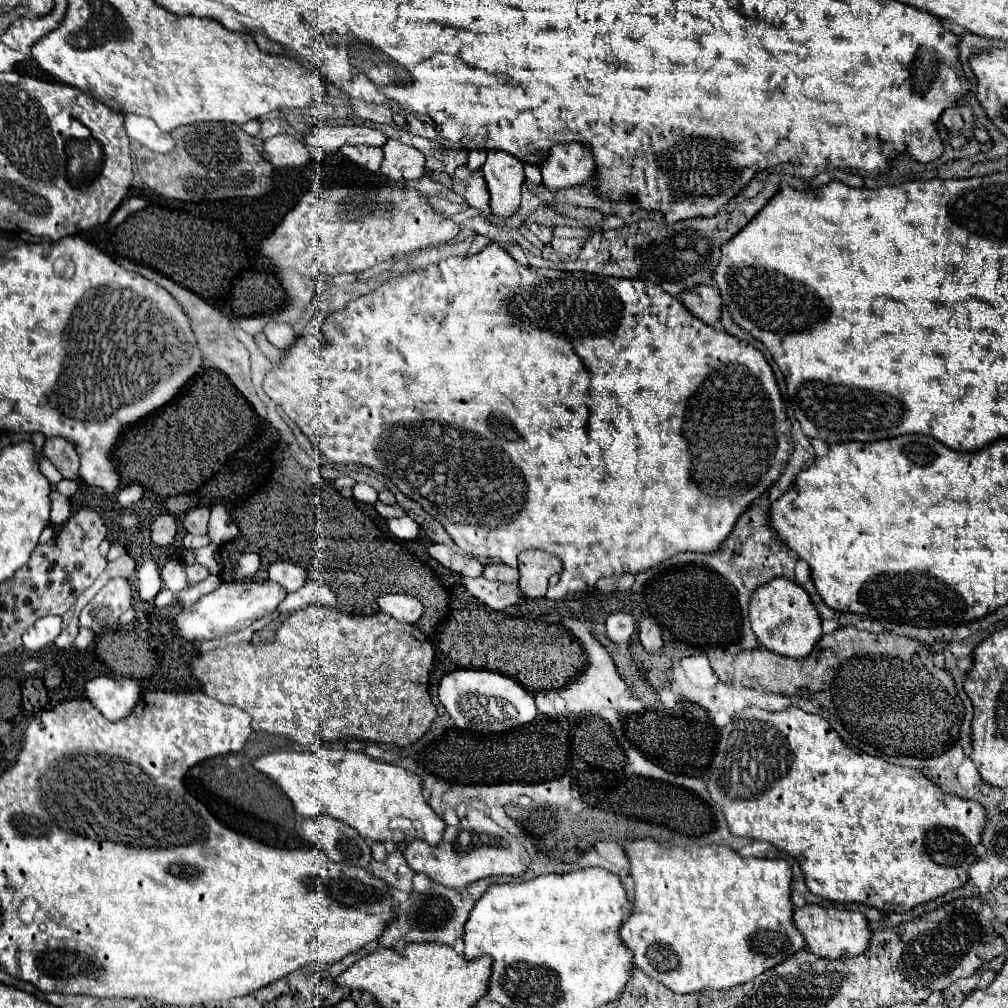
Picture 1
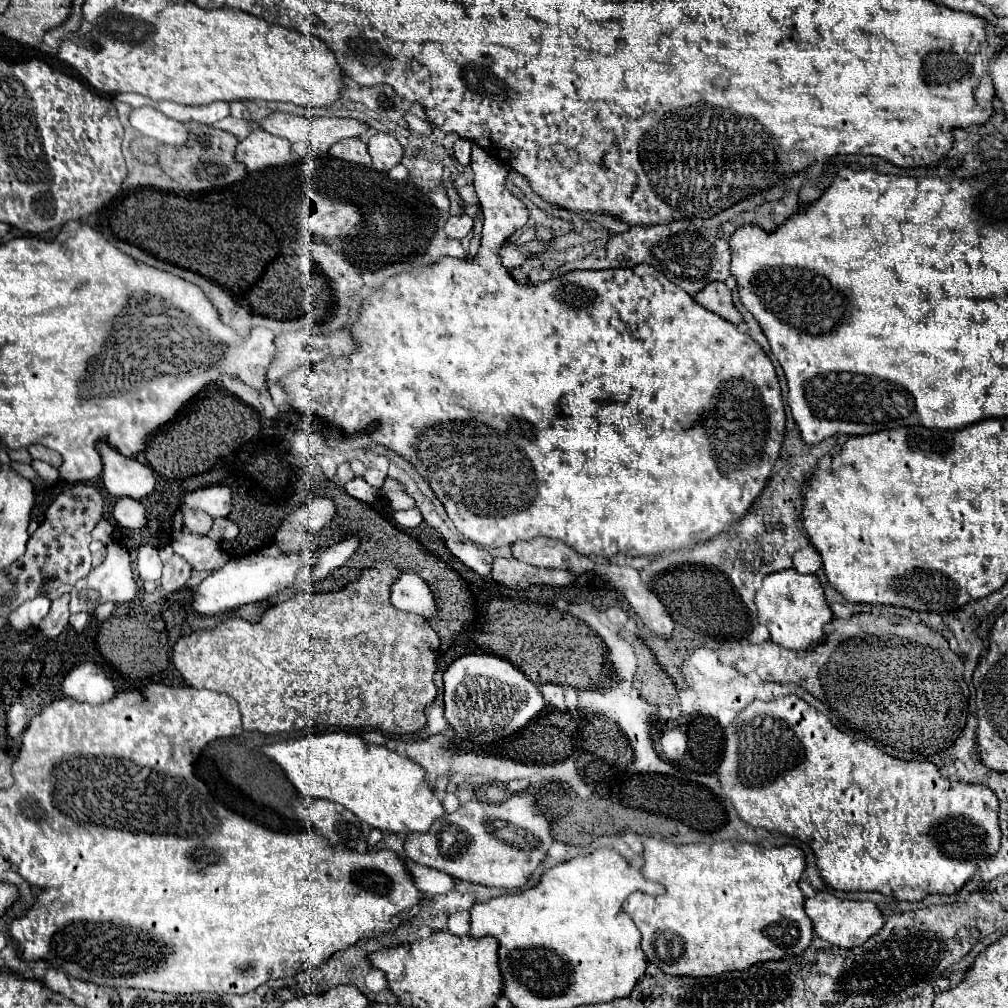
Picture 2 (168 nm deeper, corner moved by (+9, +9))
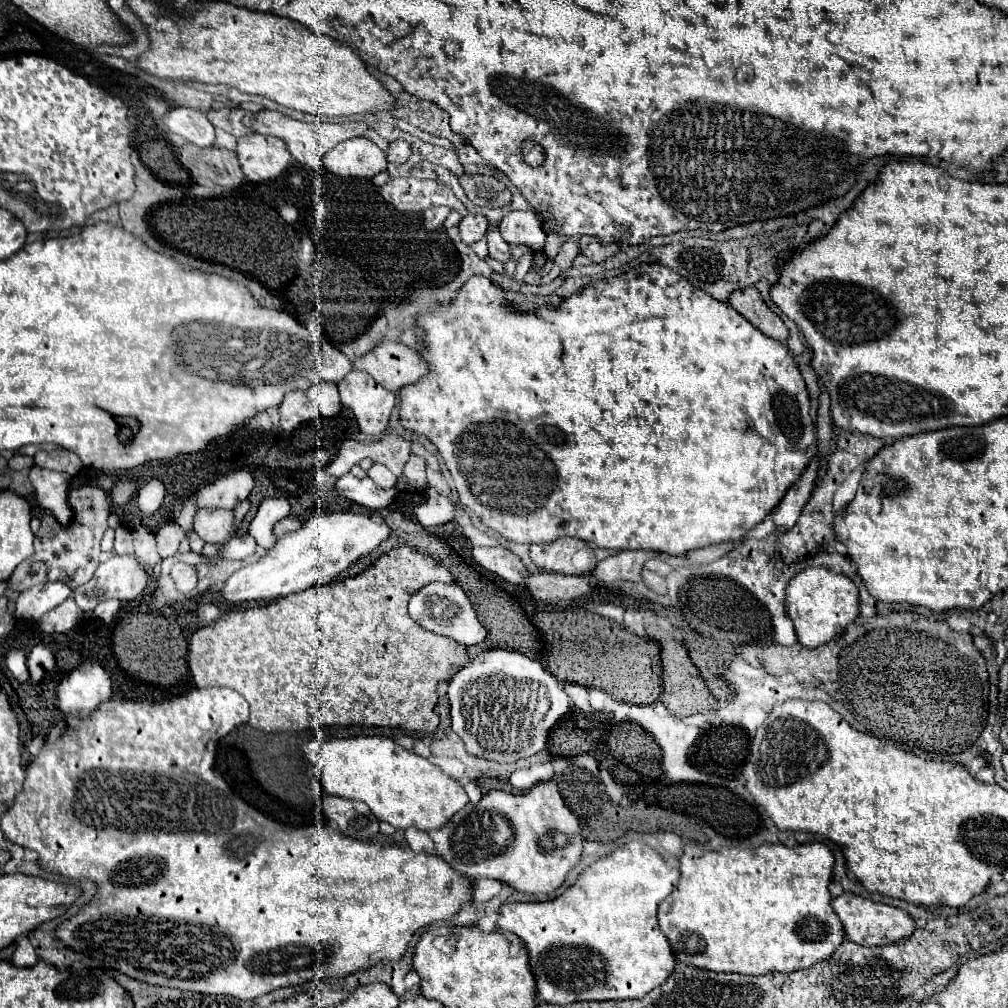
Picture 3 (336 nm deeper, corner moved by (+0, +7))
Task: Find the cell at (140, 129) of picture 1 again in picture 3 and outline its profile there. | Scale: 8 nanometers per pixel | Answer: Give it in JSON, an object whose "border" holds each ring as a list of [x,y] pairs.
{"border":[[[170,108],[160,122],[166,130],[186,138],[196,146],[212,146],[214,144],[214,126],[208,118],[192,108]]]}

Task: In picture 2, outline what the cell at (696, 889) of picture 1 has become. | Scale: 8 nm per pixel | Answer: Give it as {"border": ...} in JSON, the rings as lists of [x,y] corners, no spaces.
{"border":[[[645,838],[645,864],[643,864],[643,876],[653,878],[655,882],[661,882],[667,892],[663,896],[649,896],[649,894],[631,894],[629,900],[623,904],[625,912],[631,914],[633,922],[643,934],[641,946],[643,952],[647,954],[651,964],[661,966],[663,972],[675,974],[675,976],[715,976],[721,972],[729,970],[747,970],[757,962],[767,962],[767,960],[781,960],[787,956],[799,956],[807,950],[807,946],[813,942],[815,932],[809,916],[805,914],[803,902],[805,894],[799,888],[801,874],[805,870],[805,852],[799,846],[777,846],[777,848],[763,848],[759,844],[749,844],[749,842],[713,842],[713,844],[691,844],[691,846],[677,846],[665,840],[657,838]]]}

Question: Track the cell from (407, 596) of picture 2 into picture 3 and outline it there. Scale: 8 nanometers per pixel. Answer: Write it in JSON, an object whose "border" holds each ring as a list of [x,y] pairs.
{"border":[[[432,582],[426,588],[420,588],[418,592],[412,594],[410,604],[408,604],[408,612],[412,616],[412,620],[416,620],[422,628],[452,638],[464,646],[472,646],[478,644],[486,638],[486,630],[484,626],[478,622],[476,612],[472,610],[472,604],[468,600],[468,596],[462,592],[460,586],[456,584],[442,584],[442,582]]]}

